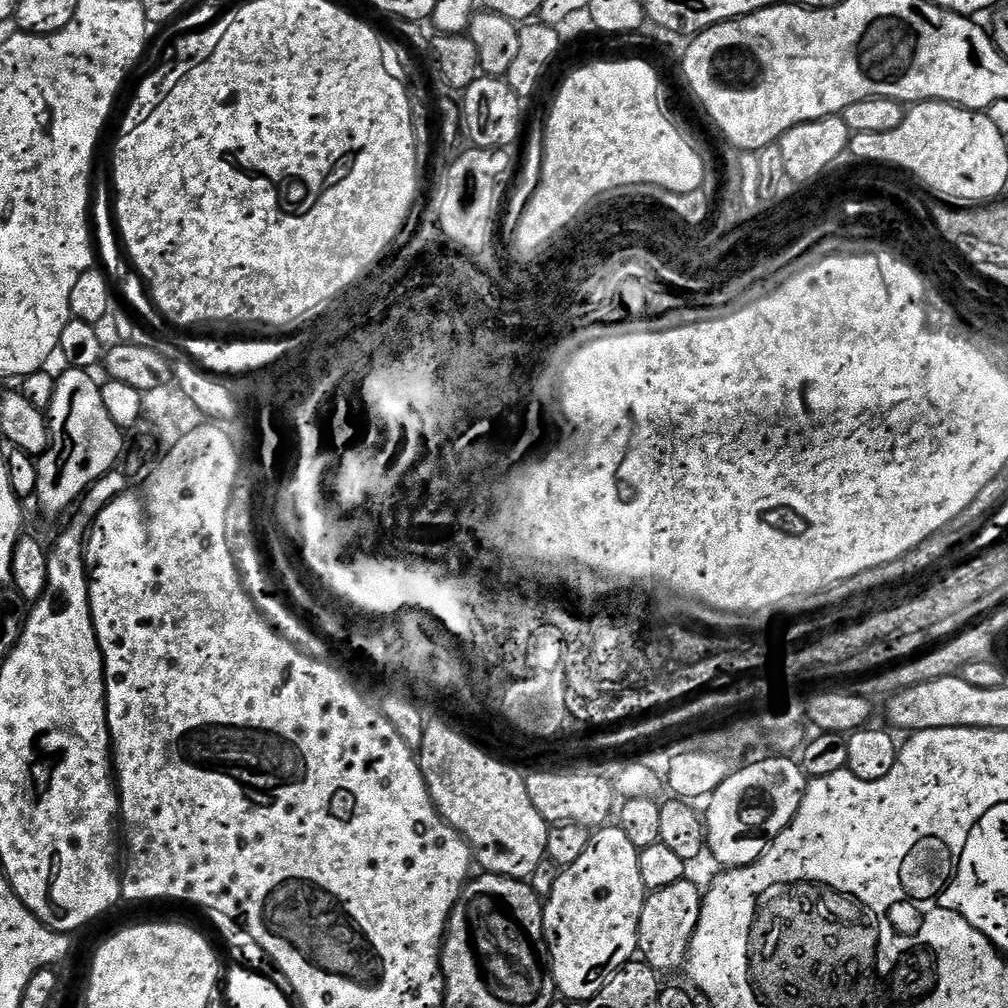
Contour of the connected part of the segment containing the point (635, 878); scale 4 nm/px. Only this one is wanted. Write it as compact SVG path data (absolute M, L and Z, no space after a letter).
M619 826L604 828L601 832L593 831L586 850L582 850L582 858L561 871L558 882L554 882L554 890L544 900L546 956L550 961L556 991L561 997L565 996L565 1001L593 1000L608 977L637 955L640 947L638 926L646 899L642 873L638 870L639 857L640 849L634 846L634 842L630 842L630 838L626 838Z

